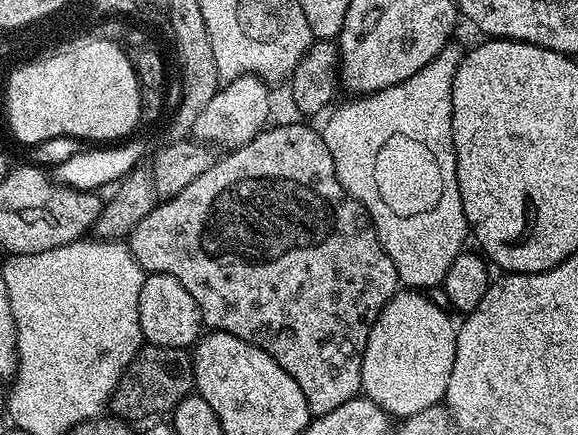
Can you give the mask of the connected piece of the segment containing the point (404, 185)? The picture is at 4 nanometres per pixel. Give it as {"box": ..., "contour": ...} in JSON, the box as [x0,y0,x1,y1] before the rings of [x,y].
{"box":[323,43,469,291],"contour":[[[450,43],[441,50],[441,54],[438,55],[435,59],[431,59],[431,63],[427,63],[419,71],[415,71],[415,75],[411,75],[407,79],[403,79],[403,83],[395,83],[391,87],[387,87],[383,91],[378,93],[367,93],[361,96],[358,96],[356,99],[353,99],[353,102],[350,105],[345,105],[342,109],[334,108],[332,112],[328,114],[329,122],[326,123],[325,129],[323,128],[323,136],[325,142],[327,143],[327,151],[331,151],[331,159],[335,163],[335,171],[337,172],[337,178],[343,183],[343,187],[346,191],[351,194],[356,201],[358,201],[363,208],[369,213],[369,217],[373,221],[373,226],[377,228],[377,238],[381,246],[387,251],[387,255],[391,255],[391,263],[395,263],[397,268],[397,279],[402,286],[408,287],[413,291],[428,291],[434,286],[440,286],[444,282],[445,276],[447,275],[447,267],[451,267],[451,263],[455,263],[455,259],[458,255],[466,248],[465,237],[467,241],[467,234],[469,233],[469,224],[467,219],[463,215],[463,203],[461,202],[461,196],[459,195],[459,183],[457,182],[457,152],[453,149],[453,132],[451,131],[451,119],[453,118],[453,80],[457,74],[457,68],[461,66],[461,60],[465,58],[467,49],[466,46],[456,45],[456,43]]]}

